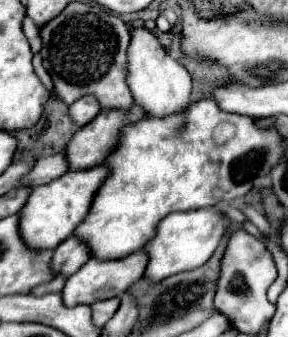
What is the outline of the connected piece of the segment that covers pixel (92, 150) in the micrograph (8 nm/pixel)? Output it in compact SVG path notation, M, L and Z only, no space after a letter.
M138 104L132 106L132 112L100 112L90 124L82 126L68 142L68 148L64 148L68 168L86 170L102 164L104 158L116 146L116 138L122 124L136 122L140 118L146 118L146 114Z

